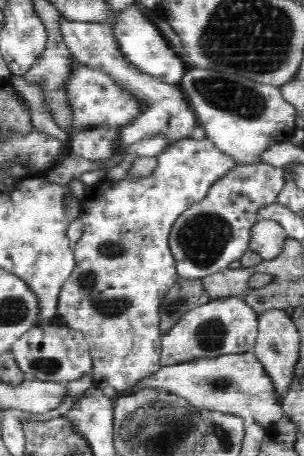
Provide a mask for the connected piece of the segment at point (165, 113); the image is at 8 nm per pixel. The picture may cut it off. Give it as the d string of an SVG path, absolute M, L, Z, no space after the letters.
M61 17L60 29L74 61L89 65L109 75L116 85L129 91L136 99L139 99L143 106L142 112L132 123L116 129L118 151L121 155L128 146L158 134L165 135L171 144L189 138L198 123L196 114L184 97L184 92L174 85L168 87L168 83L158 78L148 77L148 74L132 66L120 52L116 36L112 35L112 26L108 25L108 22L82 22Z

